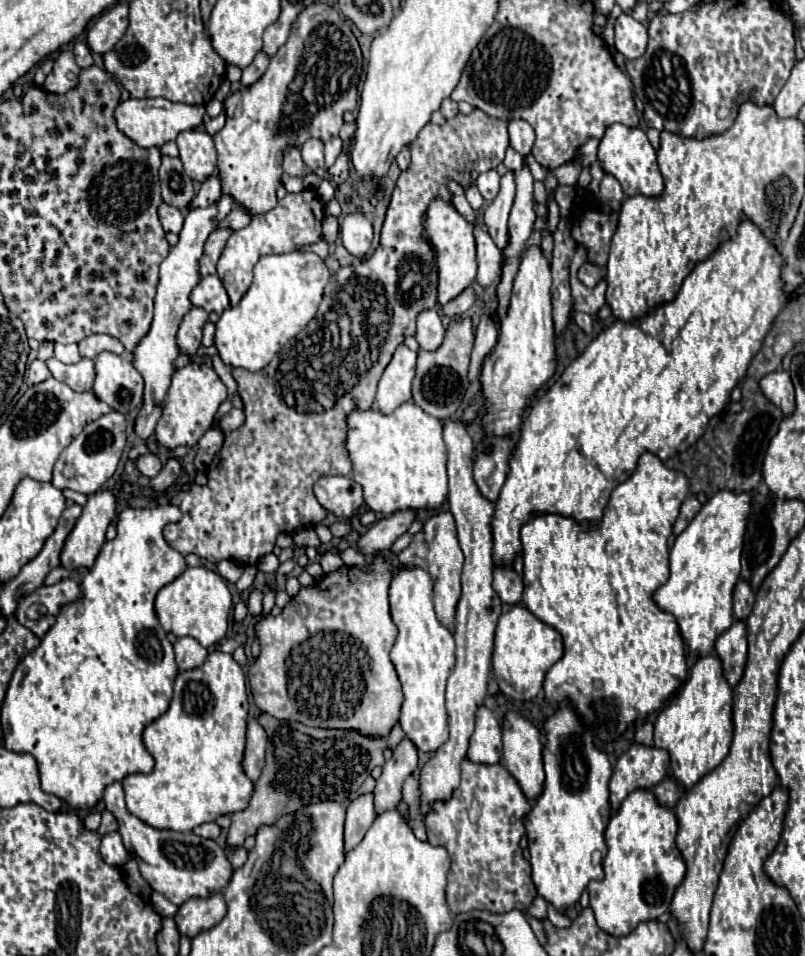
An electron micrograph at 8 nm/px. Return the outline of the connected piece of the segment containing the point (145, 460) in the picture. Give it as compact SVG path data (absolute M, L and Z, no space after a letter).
M154 454L140 456L140 458L136 460L136 464L138 464L138 470L140 470L144 476L148 476L148 478L154 478L154 476L162 470L162 464L160 464L158 456L154 456Z

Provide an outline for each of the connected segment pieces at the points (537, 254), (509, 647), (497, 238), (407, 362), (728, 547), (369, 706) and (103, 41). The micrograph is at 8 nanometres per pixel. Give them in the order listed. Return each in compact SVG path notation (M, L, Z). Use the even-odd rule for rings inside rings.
M528 246L522 256L520 270L514 278L508 314L500 322L500 336L496 348L492 348L492 352L484 358L480 372L480 384L490 404L490 412L482 420L486 434L506 436L518 432L530 396L542 384L546 384L556 370L550 284L552 284L550 264L544 258L542 248Z
M514 606L498 618L494 638L494 674L500 690L516 700L534 698L544 682L546 672L562 658L564 644L558 630L538 620L528 608Z
M508 170L500 178L500 192L498 196L490 202L490 206L484 212L484 222L488 228L488 234L496 242L498 248L504 248L508 244L508 214L514 202L516 194L516 182L514 182L514 172Z
M400 344L386 366L376 394L376 406L384 414L390 414L400 404L412 400L412 378L416 370L416 352L406 344Z
M718 492L708 500L688 528L676 536L670 550L670 578L652 596L660 610L676 618L690 656L712 654L716 638L734 622L732 590L740 578L740 554L750 498L750 494Z
M376 554L366 568L342 566L324 574L314 586L302 586L282 608L282 614L262 616L254 624L256 638L260 640L260 656L248 668L248 682L254 704L262 712L268 712L278 720L296 720L314 728L352 728L364 736L390 734L402 706L402 686L394 664L390 662L390 648L398 634L388 606L392 572L392 564L382 554ZM320 608L330 608L334 618L316 618Z
M120 2L106 10L104 14L100 14L98 20L94 20L92 28L88 30L88 46L98 54L106 54L122 38L126 28L128 28L128 4Z

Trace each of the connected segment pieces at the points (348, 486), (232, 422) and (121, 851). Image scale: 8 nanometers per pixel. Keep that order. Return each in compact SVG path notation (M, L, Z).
M324 476L314 484L318 502L336 516L352 516L364 504L362 486L348 476Z
M232 408L228 414L224 414L220 420L218 420L218 428L222 432L232 432L236 430L238 426L242 426L244 422L244 412L240 408Z
M110 832L110 834L104 834L102 836L102 842L100 842L100 854L102 854L102 860L110 866L124 866L124 862L128 860L128 850L124 848L122 844L122 838L118 832Z

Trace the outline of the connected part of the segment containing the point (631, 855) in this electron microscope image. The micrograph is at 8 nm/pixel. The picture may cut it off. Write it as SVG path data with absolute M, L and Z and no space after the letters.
M638 788L638 790L630 792L630 794L624 798L624 802L620 804L620 808L614 810L614 814L612 814L612 818L610 818L610 824L608 824L608 828L606 828L606 846L608 846L608 854L606 854L606 858L604 858L604 862L602 862L602 864L604 864L604 880L592 880L592 882L588 884L590 906L592 906L592 910L594 910L594 916L596 916L598 926L600 926L604 932L614 934L614 936L624 936L624 934L632 932L640 922L644 922L644 920L656 920L656 918L660 918L664 912L670 910L670 902L672 902L674 890L680 886L682 878L686 876L686 862L684 862L680 850L676 848L676 832L678 832L678 820L676 820L674 810L668 808L668 806L662 806L662 804L654 798L654 792L648 790L648 788Z

